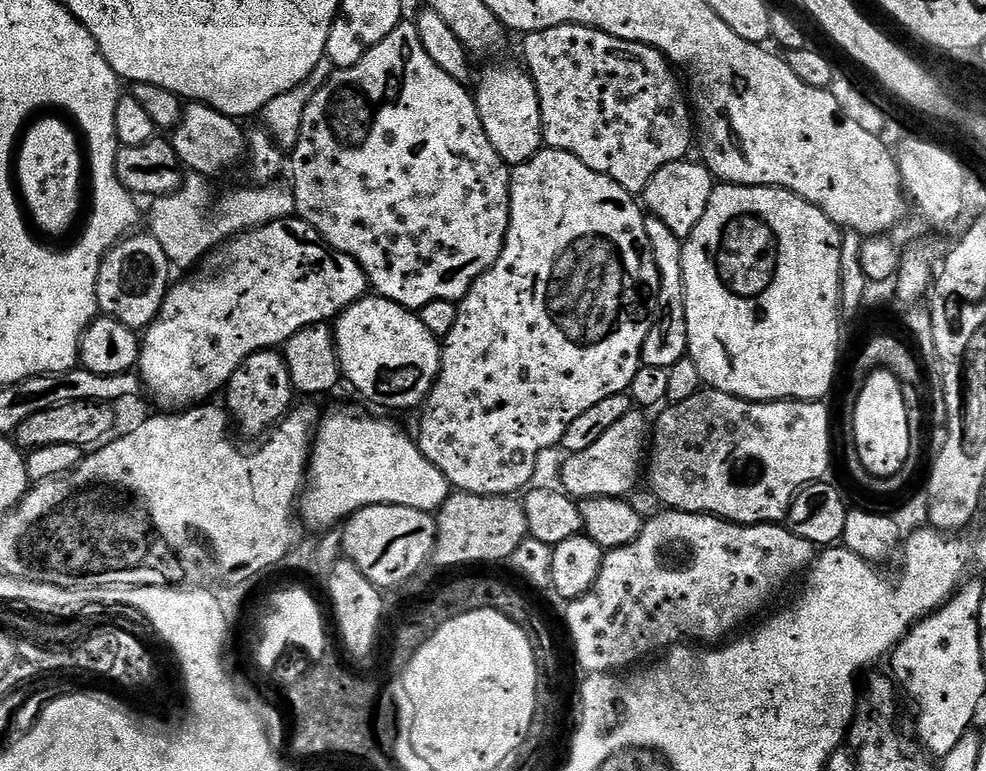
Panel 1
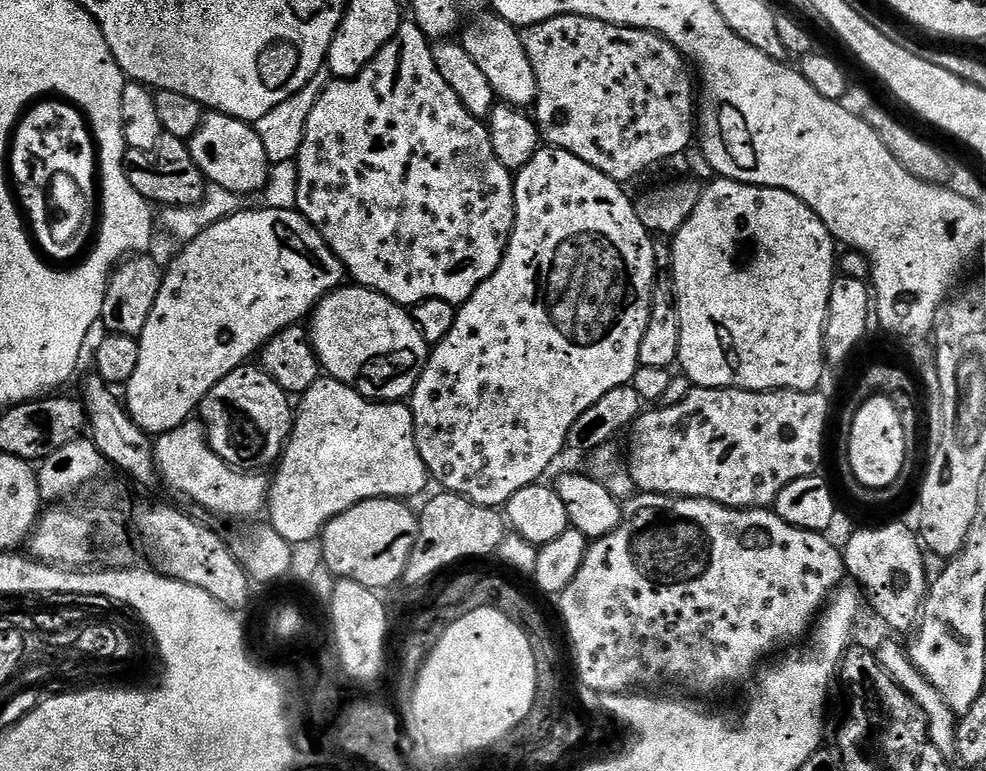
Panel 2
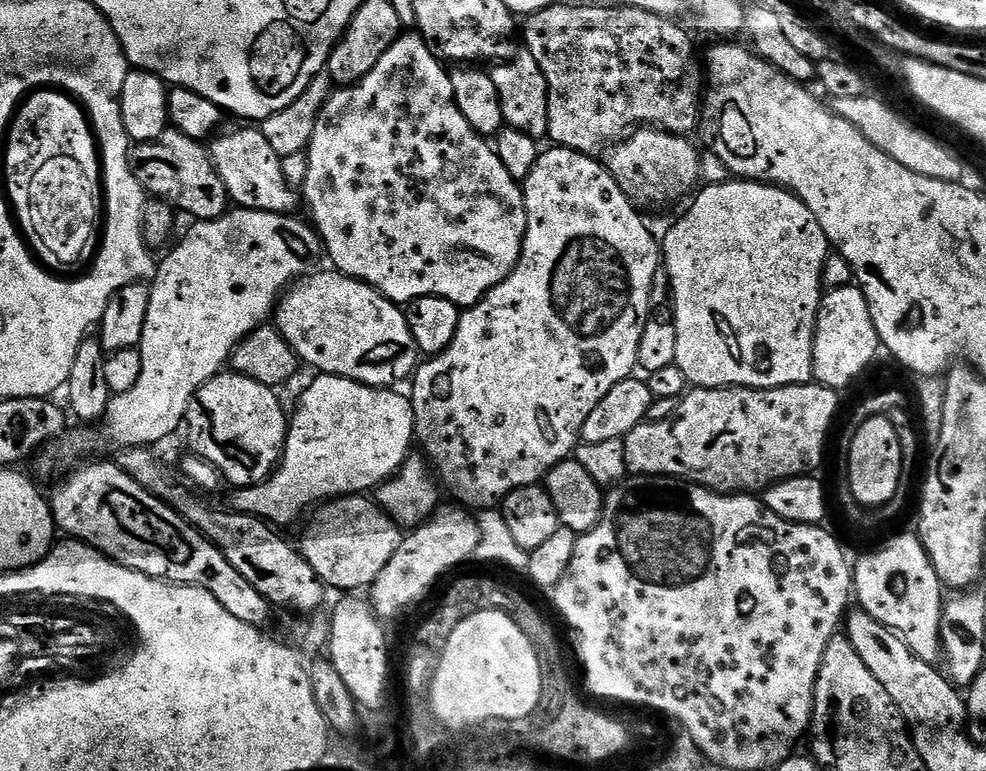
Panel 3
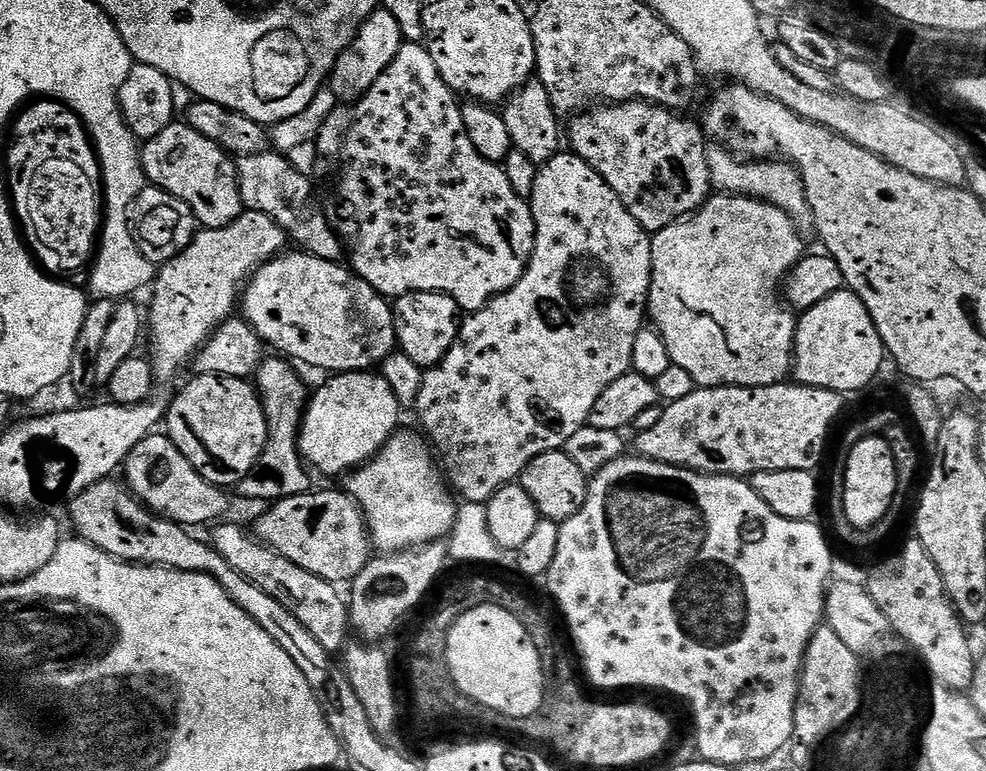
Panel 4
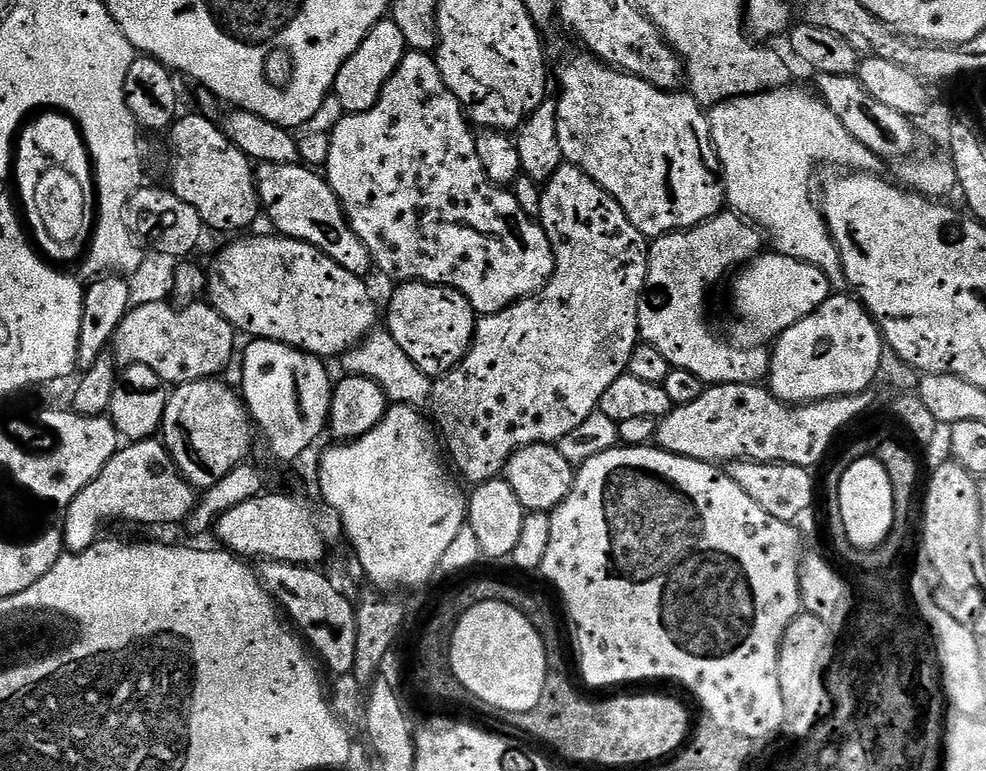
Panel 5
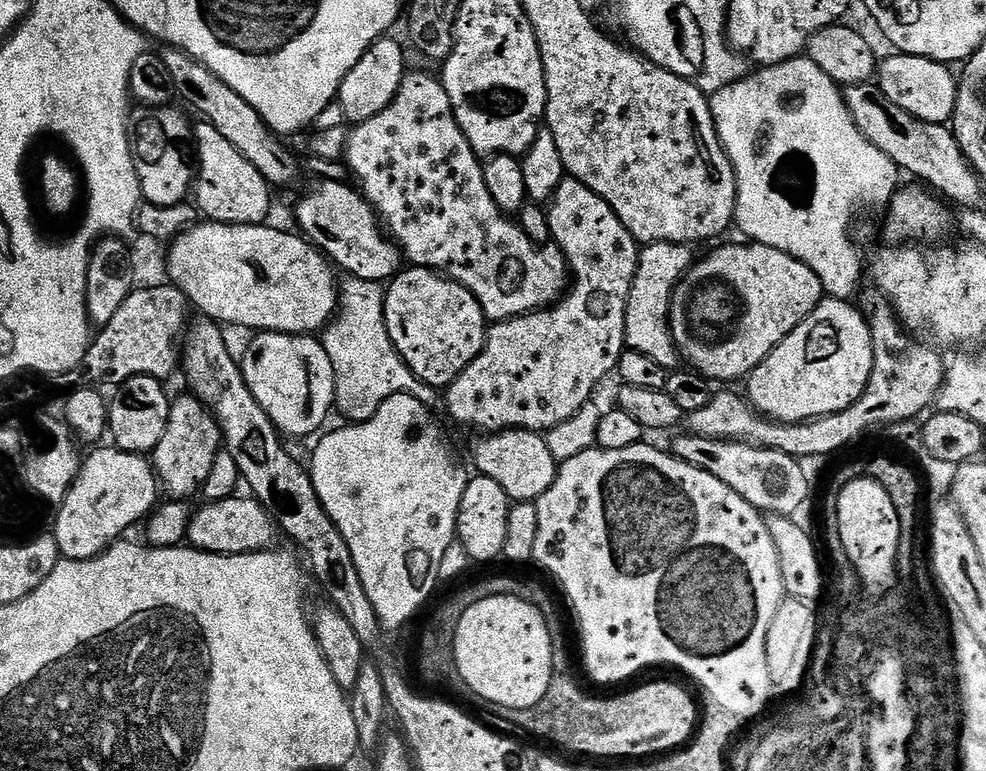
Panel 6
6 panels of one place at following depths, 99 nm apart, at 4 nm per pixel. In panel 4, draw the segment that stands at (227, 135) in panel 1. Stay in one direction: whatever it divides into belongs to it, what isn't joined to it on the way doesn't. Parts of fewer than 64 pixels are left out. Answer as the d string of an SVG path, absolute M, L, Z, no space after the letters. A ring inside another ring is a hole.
M267 150L239 157L236 160L236 173L242 202L247 211L261 212L274 218L274 222L282 226L282 230L293 245L312 253L313 256L323 260L339 261L340 255L342 257L345 255L346 249L340 237L336 235L336 229L324 217L324 209L314 191L313 181L298 174L298 170L290 166L287 155Z

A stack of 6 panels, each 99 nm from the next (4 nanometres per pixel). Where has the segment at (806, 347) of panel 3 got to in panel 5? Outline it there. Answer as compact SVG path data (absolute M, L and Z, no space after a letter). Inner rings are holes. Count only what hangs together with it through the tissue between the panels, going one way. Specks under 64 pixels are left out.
M731 210L719 212L714 218L702 222L682 232L668 232L651 241L648 250L648 273L644 283L644 293L638 302L638 330L640 340L649 344L666 362L678 370L690 370L706 386L714 384L760 384L767 377L772 361L769 349L739 348L727 344L712 333L708 320L704 317L704 299L708 296L708 284L716 284L728 271L739 269L753 256L761 255L766 244L766 236L757 225Z

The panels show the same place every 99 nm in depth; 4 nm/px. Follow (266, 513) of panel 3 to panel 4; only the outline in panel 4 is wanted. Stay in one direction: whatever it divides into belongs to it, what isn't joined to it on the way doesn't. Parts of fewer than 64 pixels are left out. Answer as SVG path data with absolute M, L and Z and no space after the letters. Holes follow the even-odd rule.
M376 370L341 372L325 380L328 381L317 392L315 389L311 393L304 425L300 428L300 454L313 469L321 468L328 476L343 477L361 464L368 463L383 450L384 444L401 427L402 405L398 402L394 390L390 390L390 382L386 382L384 375ZM153 434L138 442L138 446L130 450L124 461L123 472L123 479L132 495L157 516L170 522L185 526L212 526L227 517L224 515L228 512L229 493L214 482L206 482L206 478L202 478L202 474L198 474L198 470L194 470L194 466L186 462L186 454L182 454L182 450L178 450L178 446L174 446L174 442L166 434Z

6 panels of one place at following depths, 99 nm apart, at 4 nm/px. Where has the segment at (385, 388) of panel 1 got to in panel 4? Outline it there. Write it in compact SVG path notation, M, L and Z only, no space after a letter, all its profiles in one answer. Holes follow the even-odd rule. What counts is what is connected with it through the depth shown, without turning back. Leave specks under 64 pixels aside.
M303 250L285 251L279 256L275 256L272 260L267 260L255 274L252 275L251 280L248 281L242 293L242 316L248 321L248 325L259 334L261 340L265 345L277 348L277 353L283 354L289 361L297 362L301 360L304 364L309 364L312 368L321 368L322 371L328 372L324 374L339 374L341 372L367 372L375 369L377 366L383 365L386 357L393 355L397 351L398 345L396 343L396 318L394 315L394 308L391 303L380 293L374 290L374 286L370 286L363 280L361 276L356 275L355 272L349 270L347 267L343 268L343 263L334 260L323 260L317 256L313 256L310 252Z

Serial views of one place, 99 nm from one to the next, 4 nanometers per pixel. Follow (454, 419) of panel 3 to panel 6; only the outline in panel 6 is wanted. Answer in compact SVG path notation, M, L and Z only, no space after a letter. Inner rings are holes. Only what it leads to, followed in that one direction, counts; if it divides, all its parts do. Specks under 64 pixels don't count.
M565 178L563 182L560 183L558 190L552 195L547 213L548 225L552 231L551 239L553 241L557 240L557 242L560 243L560 248L564 251L565 256L563 256L563 259L566 261L571 275L574 277L570 284L570 291L563 298L557 300L555 304L546 308L541 308L538 312L530 312L526 316L515 316L513 320L501 320L493 323L488 329L488 341L484 343L484 348L478 354L478 358L474 358L474 362L470 362L470 366L466 366L466 370L462 370L462 374L458 374L456 381L448 385L446 389L446 408L448 404L449 414L452 415L462 427L477 428L477 433L480 434L507 432L510 428L521 428L527 432L547 434L551 428L558 426L560 422L566 422L566 418L571 418L574 414L578 414L578 410L582 410L582 406L589 403L589 401L595 397L592 395L595 394L596 387L598 387L611 372L613 375L613 373L617 371L620 355L626 350L624 339L626 338L628 295L632 289L636 267L640 261L640 248L636 240L630 234L630 230L626 230L626 226L622 226L618 214L614 214L614 210L611 206L604 201L598 193L594 190L590 190L582 182L578 182L571 178Z

